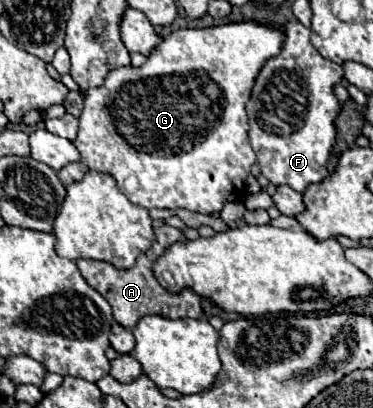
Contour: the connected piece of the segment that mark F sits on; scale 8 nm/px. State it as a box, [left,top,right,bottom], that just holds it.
[246,20,342,192]

